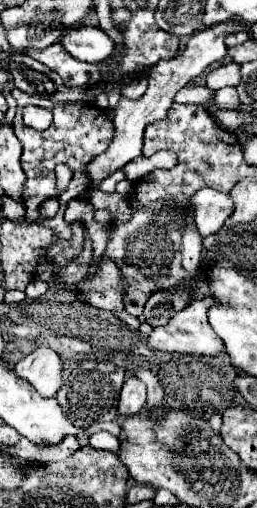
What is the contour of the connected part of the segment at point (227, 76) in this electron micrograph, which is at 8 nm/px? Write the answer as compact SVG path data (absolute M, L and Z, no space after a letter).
M228 63L206 73L206 87L214 91L222 87L236 87L238 83L240 83L240 71L236 63Z

